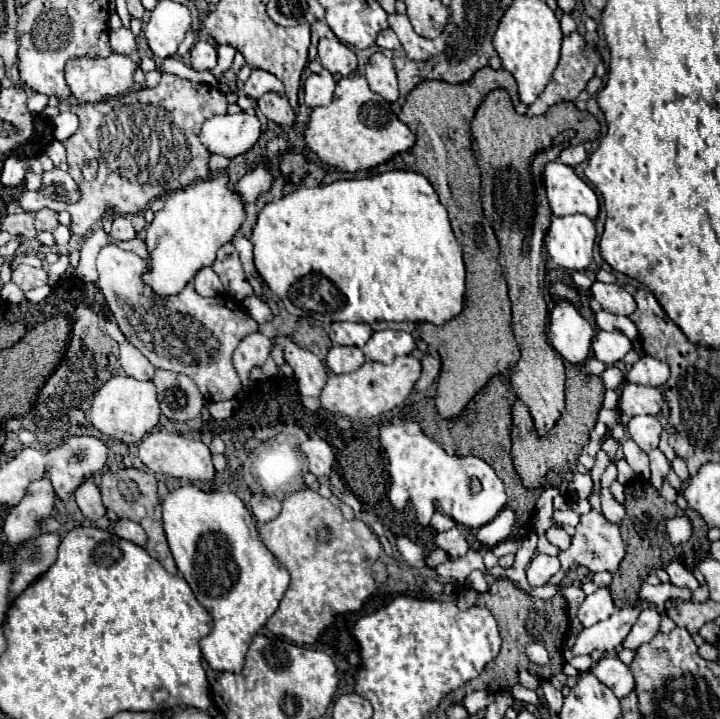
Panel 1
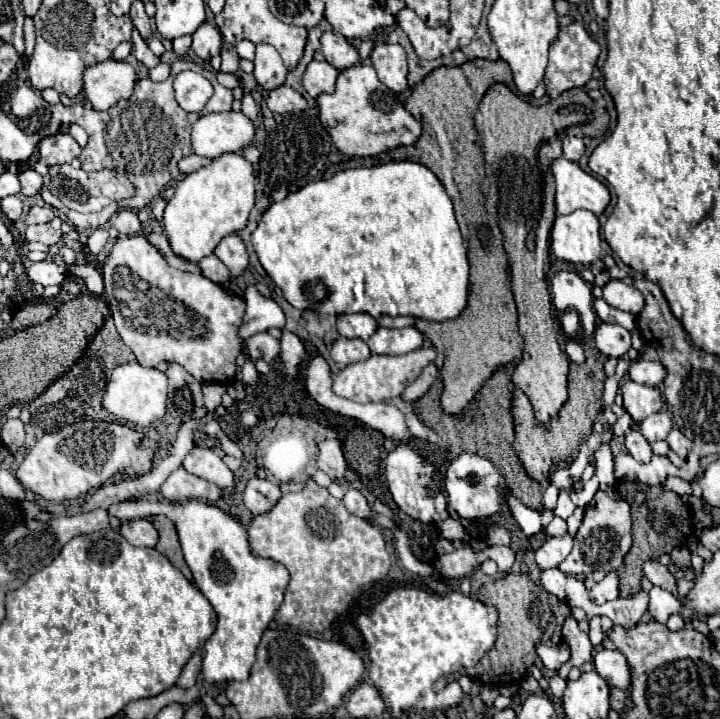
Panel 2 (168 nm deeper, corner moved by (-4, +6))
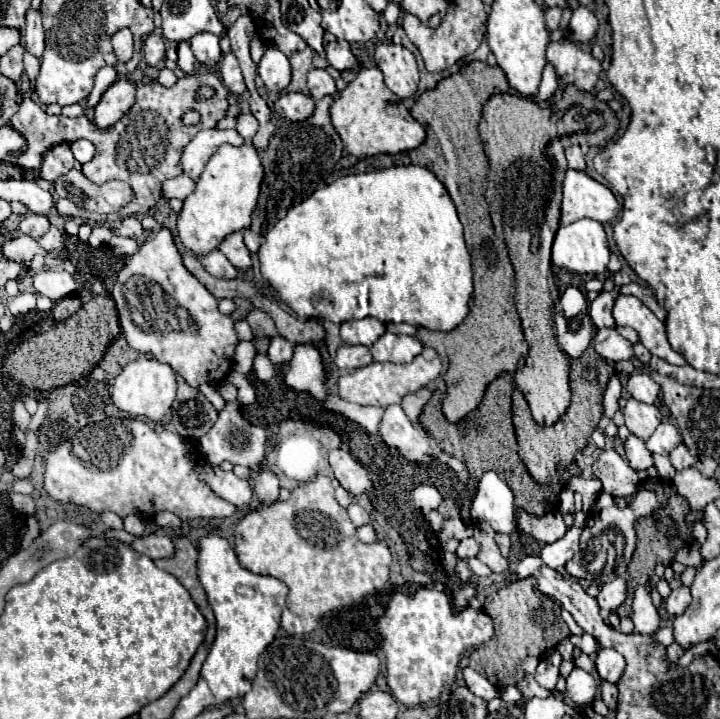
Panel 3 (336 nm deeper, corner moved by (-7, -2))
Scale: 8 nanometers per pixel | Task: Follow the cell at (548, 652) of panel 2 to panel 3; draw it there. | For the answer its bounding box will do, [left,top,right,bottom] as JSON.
[534,661,558,691]

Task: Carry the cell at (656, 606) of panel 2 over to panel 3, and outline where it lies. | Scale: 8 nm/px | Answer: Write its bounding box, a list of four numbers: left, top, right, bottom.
[664,585,692,615]

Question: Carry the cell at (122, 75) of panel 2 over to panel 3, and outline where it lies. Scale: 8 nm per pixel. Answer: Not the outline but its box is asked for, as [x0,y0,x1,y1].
[94,79,136,129]

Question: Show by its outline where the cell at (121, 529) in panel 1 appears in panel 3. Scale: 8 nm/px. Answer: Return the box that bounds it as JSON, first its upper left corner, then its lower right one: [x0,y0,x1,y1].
[132,533,174,561]

